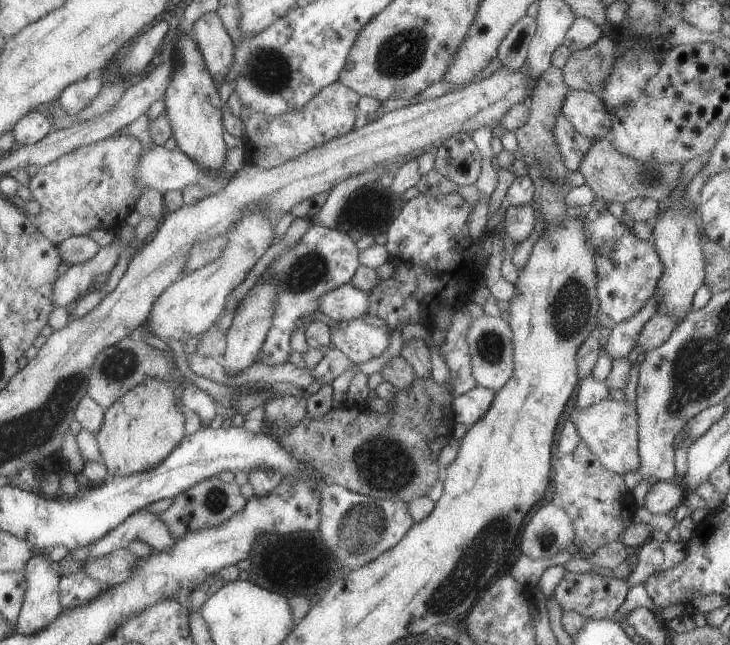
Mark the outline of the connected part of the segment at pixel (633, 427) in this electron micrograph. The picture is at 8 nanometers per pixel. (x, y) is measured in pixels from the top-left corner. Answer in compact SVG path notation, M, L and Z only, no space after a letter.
M608 396L583 410L573 409L568 420L575 424L580 442L593 452L593 456L601 462L603 468L622 477L625 472L637 473L637 466L639 466L638 416L636 406L633 406L631 402L617 402Z

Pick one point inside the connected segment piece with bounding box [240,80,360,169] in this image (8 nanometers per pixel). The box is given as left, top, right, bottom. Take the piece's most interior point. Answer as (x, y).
(269, 141)

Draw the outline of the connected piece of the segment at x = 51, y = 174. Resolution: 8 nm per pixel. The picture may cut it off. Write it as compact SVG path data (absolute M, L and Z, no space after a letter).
M131 133L111 134L103 140L79 146L71 152L58 156L55 160L39 167L34 176L29 177L28 189L31 196L39 204L39 214L31 217L33 226L45 236L49 242L58 245L67 237L86 235L93 228L102 228L115 232L125 218L135 209L139 198L139 186L135 184L135 166L139 160L142 146Z

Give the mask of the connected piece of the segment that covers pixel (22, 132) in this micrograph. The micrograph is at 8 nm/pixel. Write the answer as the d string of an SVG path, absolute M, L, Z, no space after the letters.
M29 111L13 124L12 136L21 146L34 145L51 130L52 124L44 113Z

